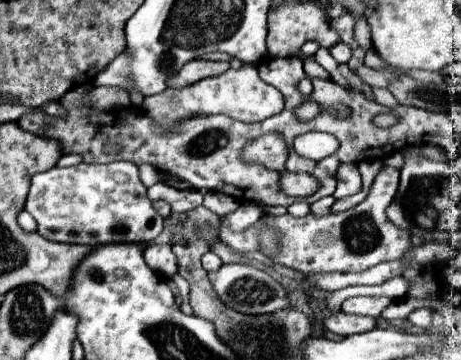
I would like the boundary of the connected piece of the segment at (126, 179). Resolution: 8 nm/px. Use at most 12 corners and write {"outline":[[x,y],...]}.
{"outline":[[138,167],[36,173],[24,209],[58,243],[150,243]]}

